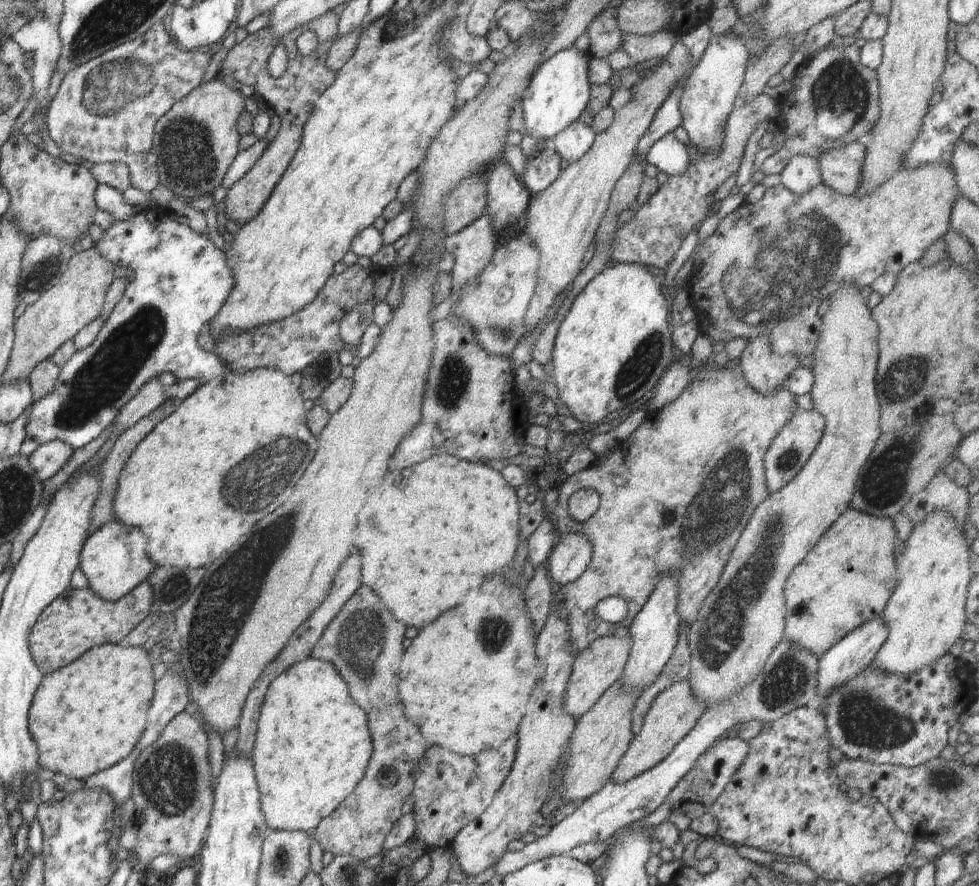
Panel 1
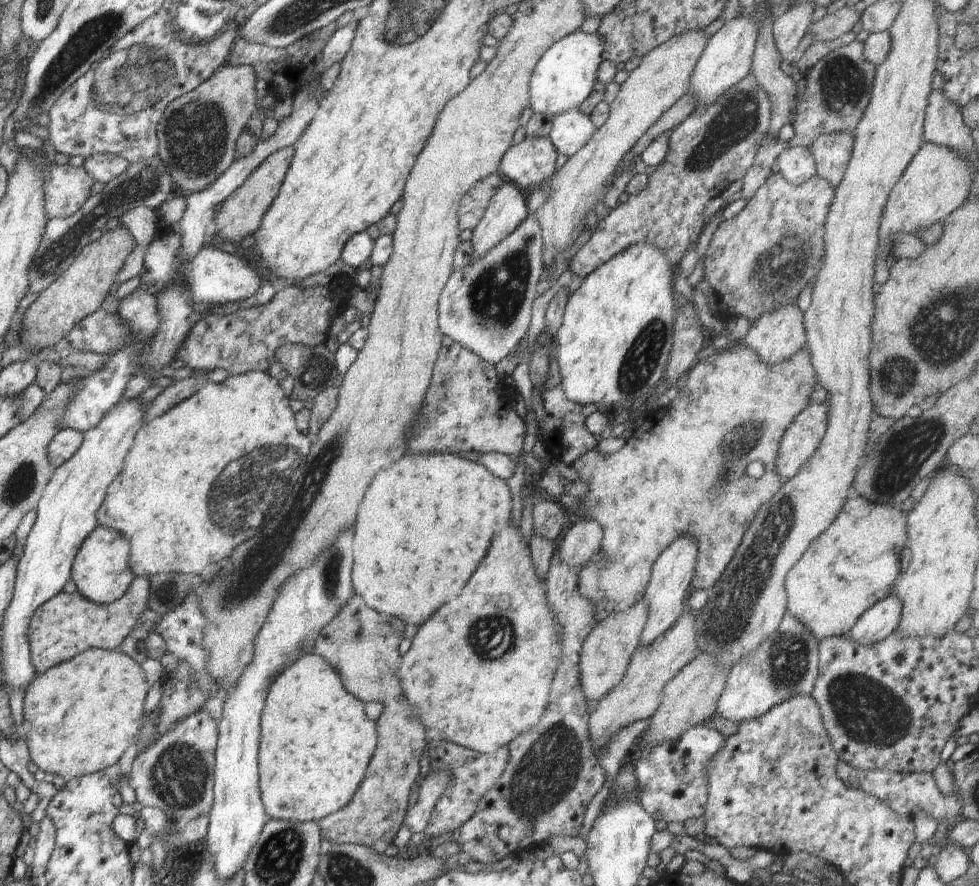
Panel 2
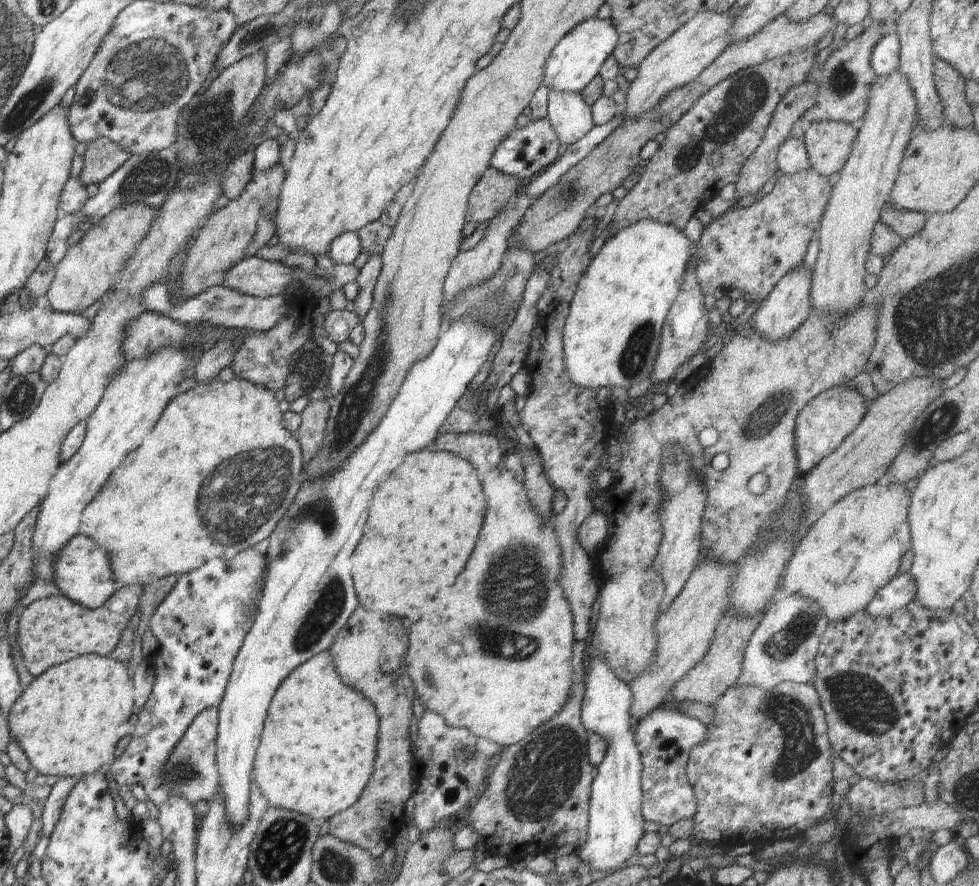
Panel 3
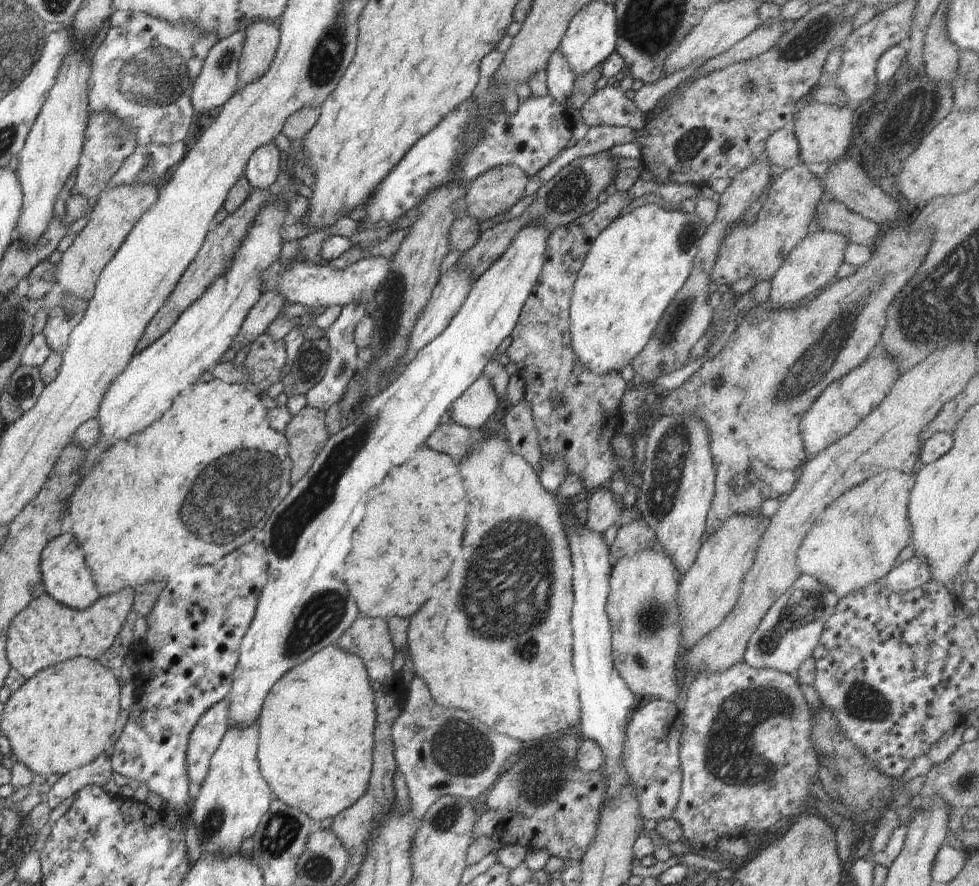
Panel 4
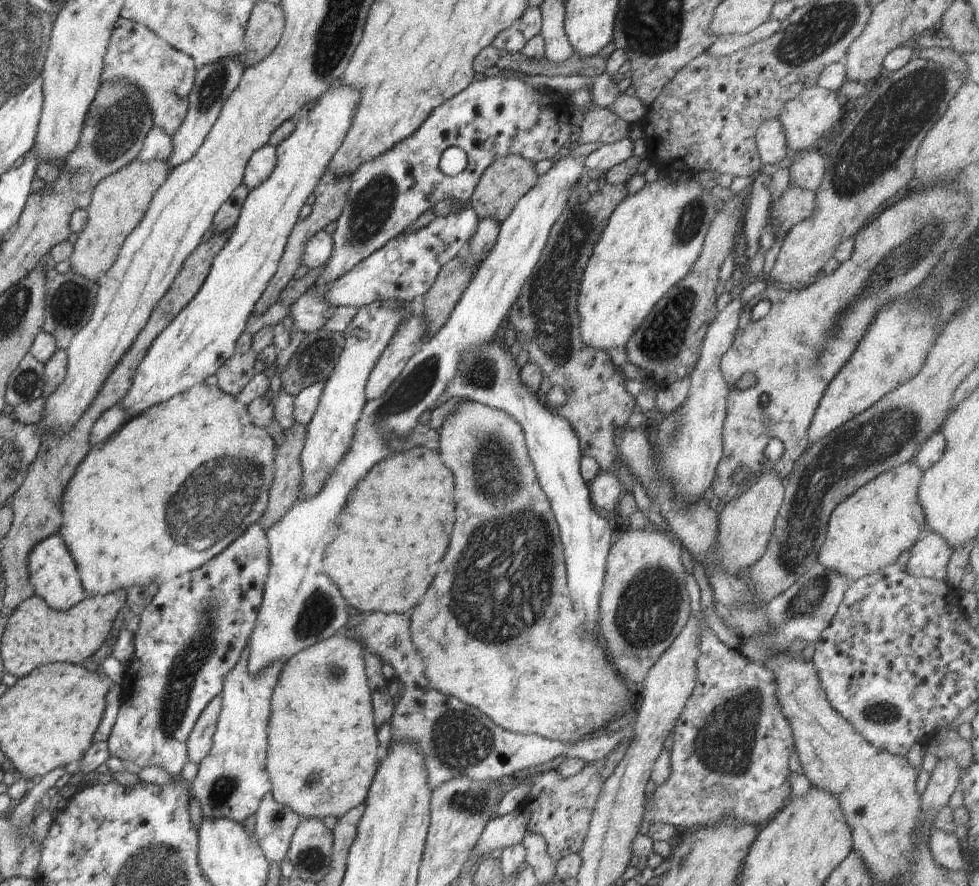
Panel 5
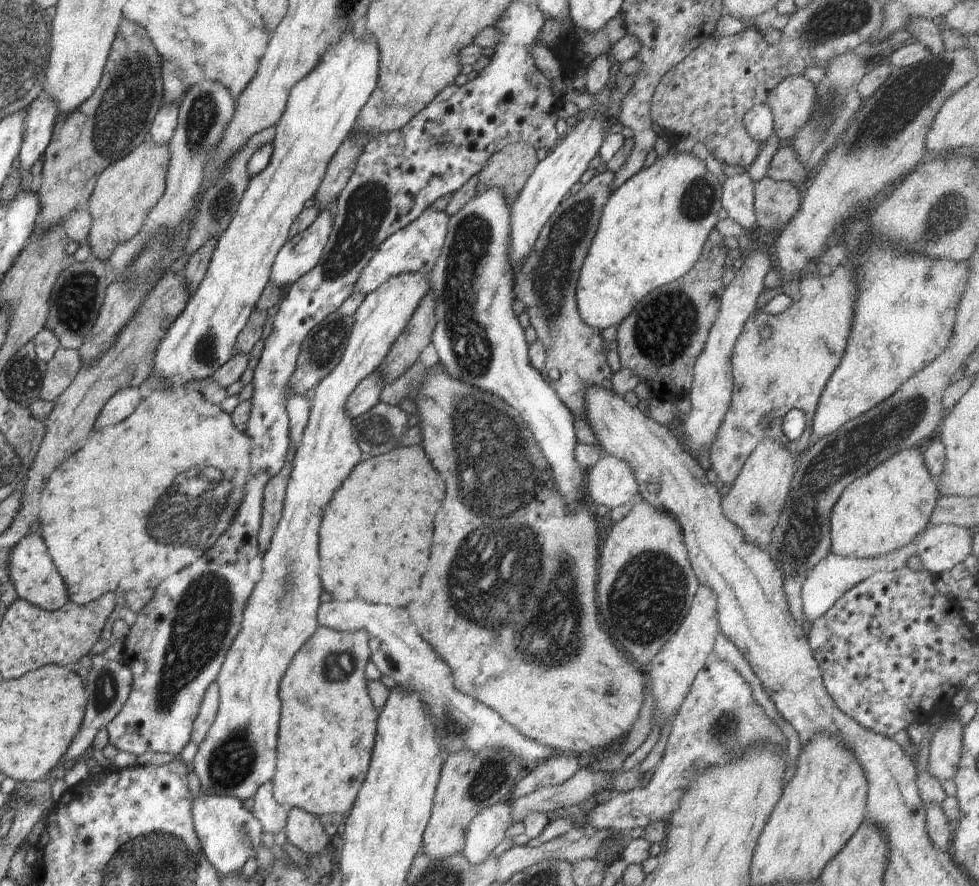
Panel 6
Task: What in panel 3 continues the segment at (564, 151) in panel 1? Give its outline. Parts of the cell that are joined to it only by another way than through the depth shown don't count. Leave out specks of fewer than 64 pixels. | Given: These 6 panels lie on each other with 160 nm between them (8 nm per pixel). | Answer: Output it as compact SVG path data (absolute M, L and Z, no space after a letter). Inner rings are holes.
M548 91L547 117L561 144L574 144L595 126L591 106L577 92Z

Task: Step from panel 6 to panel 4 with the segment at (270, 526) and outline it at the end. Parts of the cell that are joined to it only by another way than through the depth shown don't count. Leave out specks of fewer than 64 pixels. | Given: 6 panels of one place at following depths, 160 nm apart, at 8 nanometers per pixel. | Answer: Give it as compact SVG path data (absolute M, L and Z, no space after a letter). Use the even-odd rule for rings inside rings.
M306 406L292 417L284 434L288 438L288 452L292 460L290 484L294 485L312 468L314 460L331 436L326 428L326 414Z

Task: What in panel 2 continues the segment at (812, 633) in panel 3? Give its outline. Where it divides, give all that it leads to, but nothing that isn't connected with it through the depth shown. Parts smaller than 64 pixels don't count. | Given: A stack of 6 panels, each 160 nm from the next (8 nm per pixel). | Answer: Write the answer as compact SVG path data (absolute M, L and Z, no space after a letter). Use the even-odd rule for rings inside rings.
M787 613L782 618L778 634L770 636L770 640L764 640L758 650L731 668L714 714L734 723L754 720L769 712L770 708L792 700L794 696L810 696L818 676L819 642L808 628Z

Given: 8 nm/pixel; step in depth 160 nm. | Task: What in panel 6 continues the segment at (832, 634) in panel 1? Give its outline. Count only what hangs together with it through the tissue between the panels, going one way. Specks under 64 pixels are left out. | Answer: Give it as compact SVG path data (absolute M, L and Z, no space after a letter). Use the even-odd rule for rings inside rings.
M917 446L893 454L862 478L854 480L854 484L847 486L838 497L830 513L831 552L849 559L871 559L905 547L925 530L938 497L937 482L930 476Z

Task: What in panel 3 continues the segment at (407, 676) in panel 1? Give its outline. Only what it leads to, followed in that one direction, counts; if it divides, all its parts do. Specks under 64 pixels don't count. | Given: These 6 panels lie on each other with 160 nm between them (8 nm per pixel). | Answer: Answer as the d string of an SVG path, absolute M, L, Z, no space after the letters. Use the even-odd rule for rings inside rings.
M504 463L481 476L486 516L482 532L476 540L476 548L466 562L466 568L458 574L456 584L448 590L438 592L434 600L434 614L428 614L422 618L422 622L414 624L408 638L410 646L405 661L409 677L416 684L416 696L426 709L436 711L449 725L467 728L472 734L504 748L522 742L532 730L559 713L569 699L574 674L574 623L570 603L559 583L563 567L562 549L553 525L543 523L543 518L528 498L525 481L517 473L504 467ZM454 636L464 638L460 640L460 650L450 656L450 650L456 648ZM527 645L526 656L522 660L511 658L516 650L520 652ZM422 678L438 678L438 690L432 690Z

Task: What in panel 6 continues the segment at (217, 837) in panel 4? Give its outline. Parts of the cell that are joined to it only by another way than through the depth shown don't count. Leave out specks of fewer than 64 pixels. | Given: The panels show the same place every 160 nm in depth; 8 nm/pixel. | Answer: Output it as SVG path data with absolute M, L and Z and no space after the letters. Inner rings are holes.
M403 272L369 292L353 314L353 327L338 366L313 391L309 419L301 443L295 453L289 485L285 492L282 518L276 527L270 546L263 556L263 575L246 601L239 633L226 651L217 676L219 709L204 741L198 745L189 767L198 775L201 790L215 795L235 796L241 801L254 796L265 782L271 781L276 770L277 734L281 713L279 684L294 658L295 652L316 632L317 608L324 589L319 577L319 526L326 504L334 491L348 478L352 469L364 460L356 442L353 420L345 412L345 404L356 385L377 370L392 343L406 328L430 288L430 276Z

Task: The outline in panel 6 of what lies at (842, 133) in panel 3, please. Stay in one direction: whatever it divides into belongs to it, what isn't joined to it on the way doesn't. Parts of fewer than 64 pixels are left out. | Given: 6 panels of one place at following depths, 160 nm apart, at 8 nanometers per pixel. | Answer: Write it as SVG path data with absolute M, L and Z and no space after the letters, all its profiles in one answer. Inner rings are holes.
M790 75L769 91L765 103L773 114L773 133L780 140L790 140L809 121L815 96L815 84L802 75Z

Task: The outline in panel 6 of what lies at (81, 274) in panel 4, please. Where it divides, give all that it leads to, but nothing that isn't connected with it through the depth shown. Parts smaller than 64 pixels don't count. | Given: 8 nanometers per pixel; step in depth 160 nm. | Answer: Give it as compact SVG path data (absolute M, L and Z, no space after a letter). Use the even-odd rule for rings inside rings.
M149 139L99 174L86 204L91 216L91 229L87 238L92 247L91 258L105 262L117 244L125 243L139 233L147 219L146 215L164 194L170 157L168 143L158 144Z

